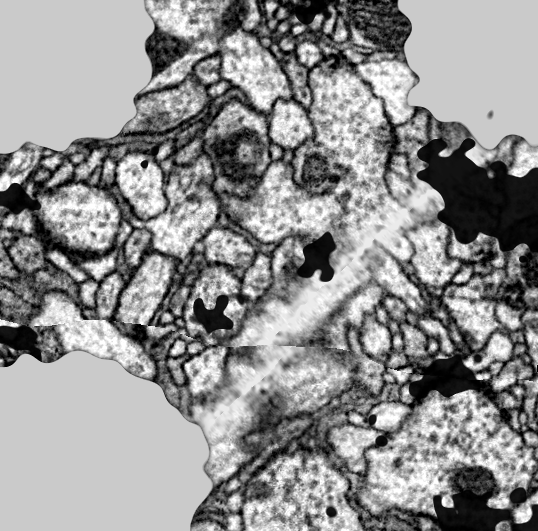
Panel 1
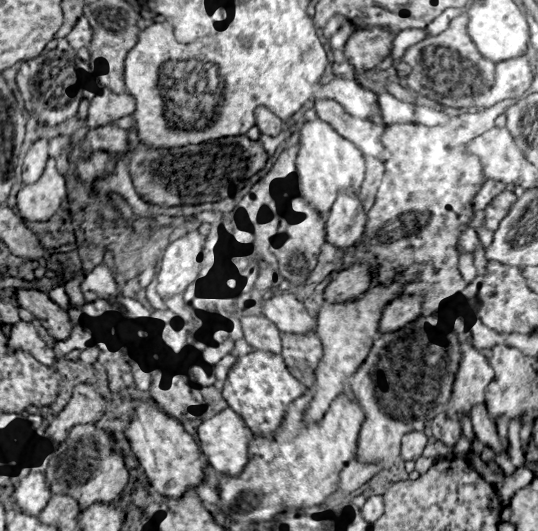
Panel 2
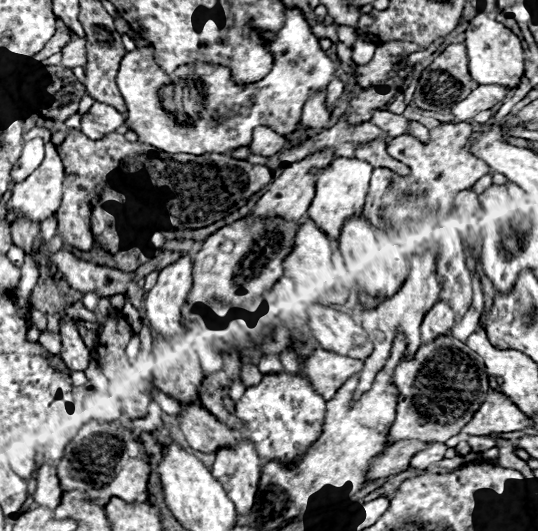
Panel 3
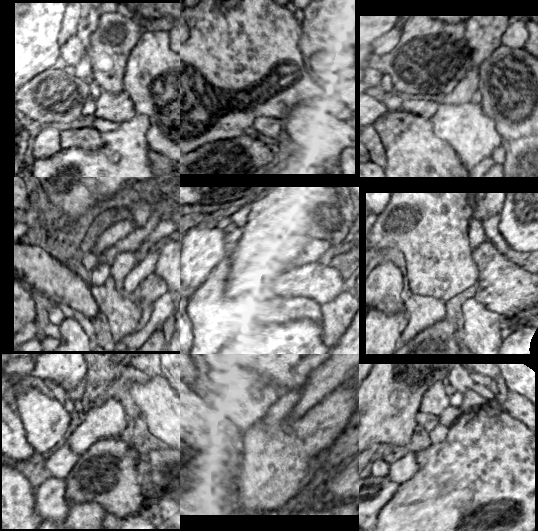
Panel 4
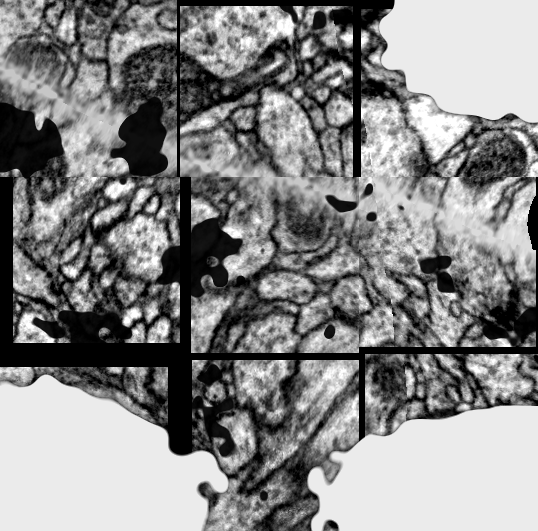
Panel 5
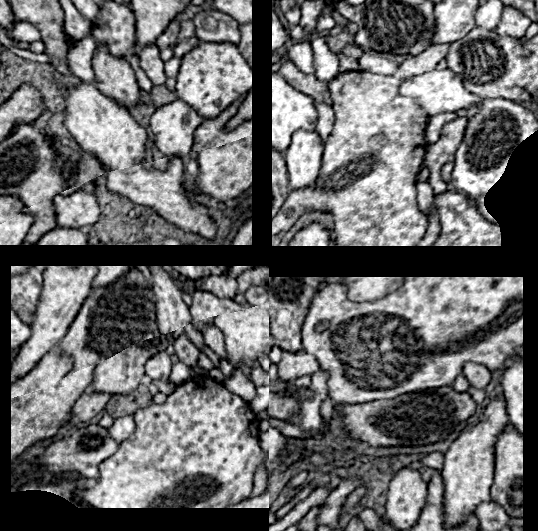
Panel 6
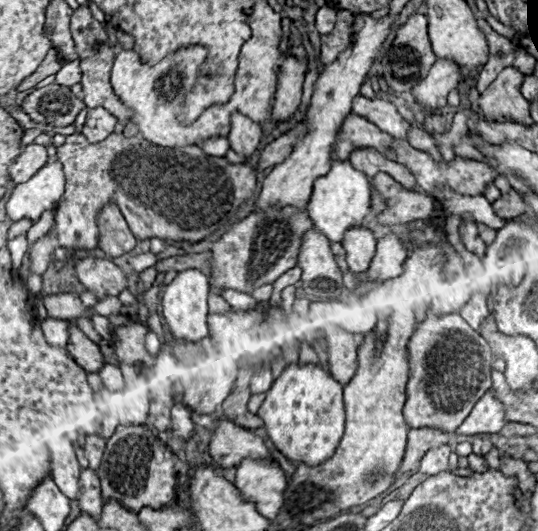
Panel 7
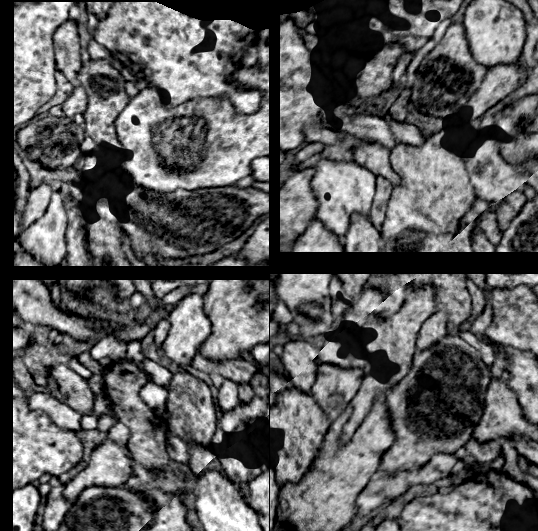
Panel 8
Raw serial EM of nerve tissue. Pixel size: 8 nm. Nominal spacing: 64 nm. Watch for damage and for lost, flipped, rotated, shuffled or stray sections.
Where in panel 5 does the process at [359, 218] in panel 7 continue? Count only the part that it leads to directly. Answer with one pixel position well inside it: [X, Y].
[287, 130]

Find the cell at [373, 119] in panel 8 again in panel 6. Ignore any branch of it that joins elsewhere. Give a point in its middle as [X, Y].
[302, 54]

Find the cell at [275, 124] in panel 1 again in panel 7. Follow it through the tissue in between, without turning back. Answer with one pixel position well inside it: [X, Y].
[360, 241]

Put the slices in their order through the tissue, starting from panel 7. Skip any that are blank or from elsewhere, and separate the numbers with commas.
7, 3, 8, 2, 6, 4, 5, 1

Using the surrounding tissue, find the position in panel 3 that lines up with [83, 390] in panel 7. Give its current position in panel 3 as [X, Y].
[68, 390]

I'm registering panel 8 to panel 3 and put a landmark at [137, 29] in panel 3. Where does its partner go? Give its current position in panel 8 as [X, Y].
[141, 78]

